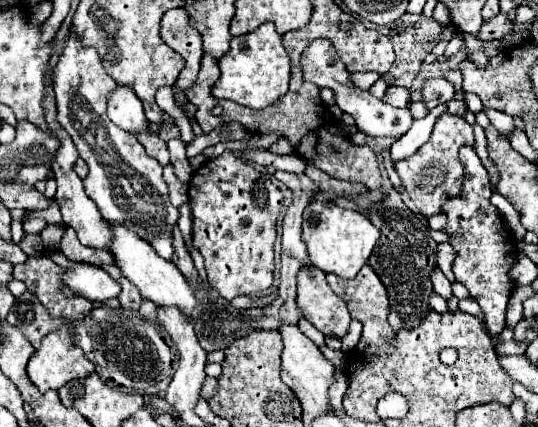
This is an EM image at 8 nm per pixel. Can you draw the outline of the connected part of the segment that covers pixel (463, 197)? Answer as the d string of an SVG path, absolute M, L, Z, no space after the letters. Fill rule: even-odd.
M463 146L459 150L461 164L465 166L465 178L461 186L461 194L451 198L443 206L443 214L447 216L447 226L443 228L445 234L451 236L451 244L455 248L453 260L453 274L455 278L467 286L469 294L477 300L483 310L485 324L489 334L493 336L495 346L501 344L499 334L505 330L505 308L507 300L513 292L513 282L509 278L509 270L517 260L515 238L509 234L499 210L489 202L491 198L491 184L485 166L481 164L473 146Z

